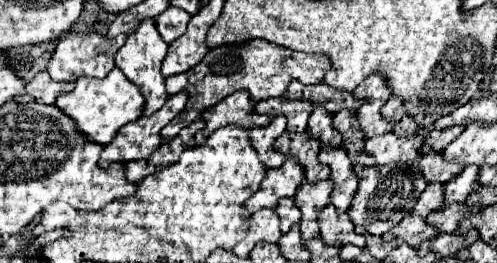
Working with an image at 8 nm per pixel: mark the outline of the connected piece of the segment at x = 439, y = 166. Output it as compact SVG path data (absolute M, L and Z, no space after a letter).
M422 147L422 157L420 157L420 171L424 173L426 181L450 181L454 175L462 171L462 165L454 159L448 161L442 153L434 153L428 147Z

